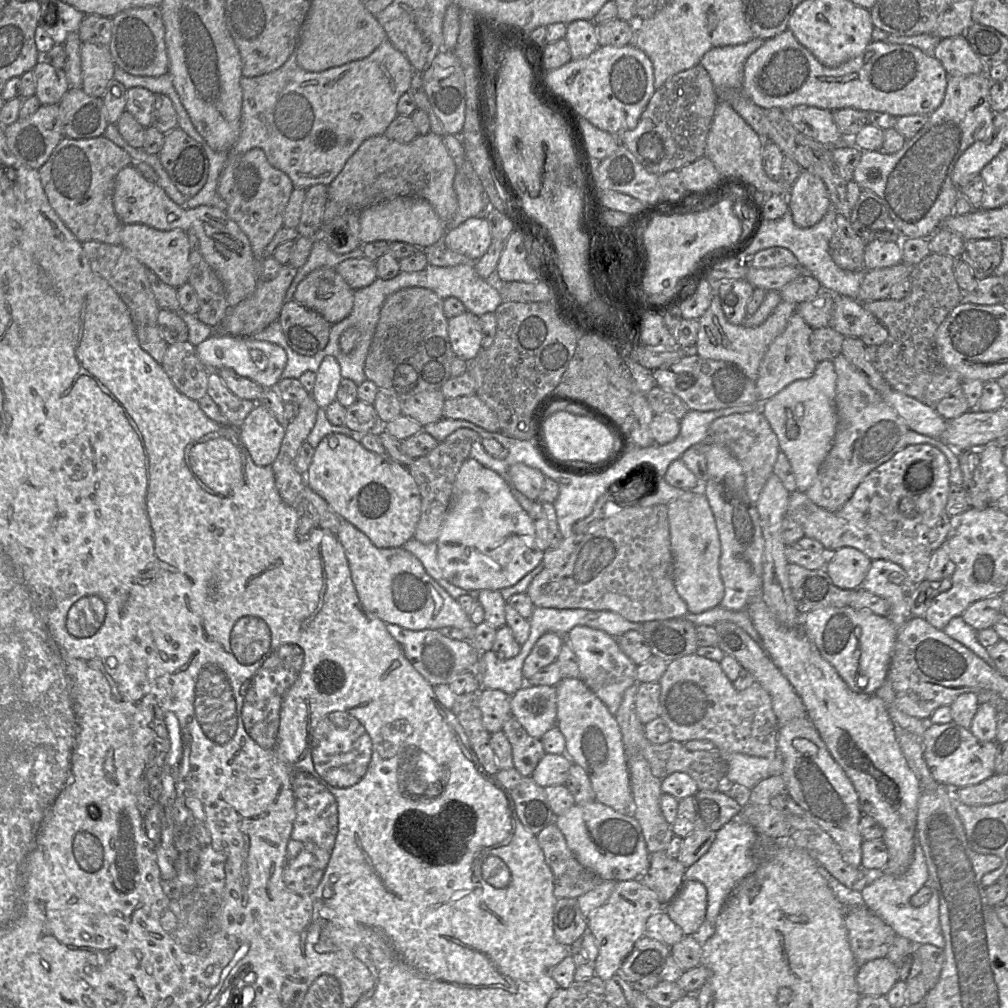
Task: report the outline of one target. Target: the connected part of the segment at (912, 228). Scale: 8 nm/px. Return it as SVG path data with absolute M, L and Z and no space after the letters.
M987 73L949 76L941 105L898 152L862 152L853 180L882 200L903 239L929 239L943 221L954 214L959 196L959 189L952 180L954 166L969 146L987 139L993 129L995 113L990 106L992 83Z

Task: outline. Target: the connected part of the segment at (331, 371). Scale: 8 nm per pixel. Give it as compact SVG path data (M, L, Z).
M326 356L316 374L311 396L318 407L325 409L336 400L337 390L342 379L337 359L333 356Z

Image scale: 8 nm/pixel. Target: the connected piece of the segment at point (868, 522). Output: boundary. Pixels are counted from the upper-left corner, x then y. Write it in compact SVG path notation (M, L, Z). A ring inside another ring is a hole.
M930 444L907 445L872 470L839 510L827 511L813 503L805 492L795 491L790 494L786 517L796 521L806 537L819 541L827 553L842 547L856 548L871 560L883 559L900 565L910 580L918 585L926 578L933 554L945 542L949 532L950 516L947 514L946 505L950 484L948 462L941 451ZM905 497L911 498L916 505L915 518L905 517L898 509L900 500Z

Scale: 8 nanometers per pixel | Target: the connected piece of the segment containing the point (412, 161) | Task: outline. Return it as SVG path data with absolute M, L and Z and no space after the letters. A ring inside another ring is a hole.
M432 131L419 134L407 143L387 138L384 134L366 139L347 160L342 171L327 186L328 199L342 205L358 207L361 210L368 206L386 201L396 196L419 197L427 200L439 218L446 224L451 221L457 210L457 196L453 187L457 164L449 155L443 138Z

